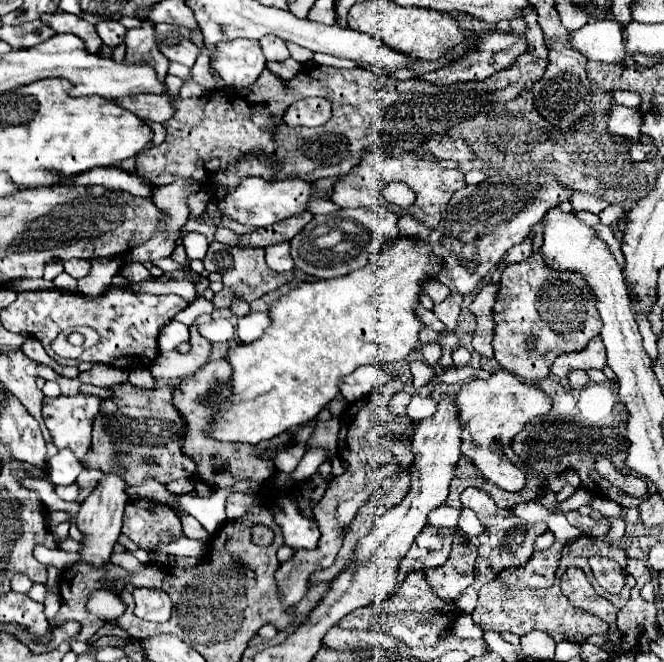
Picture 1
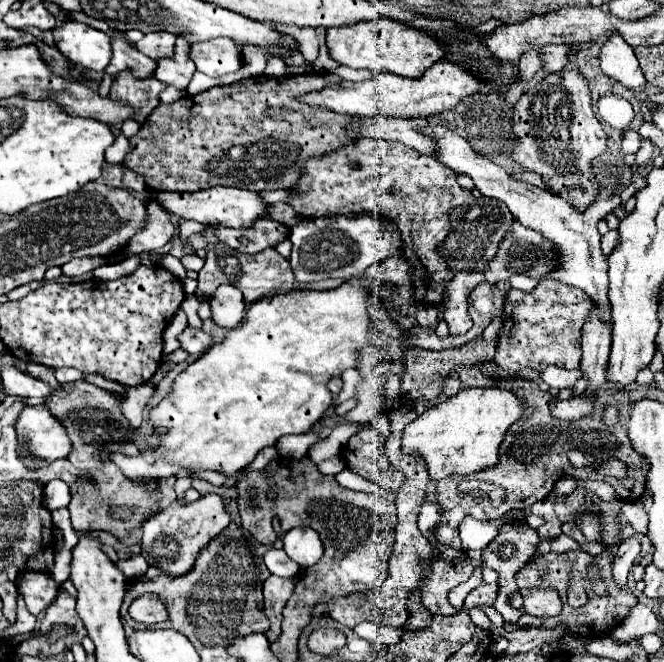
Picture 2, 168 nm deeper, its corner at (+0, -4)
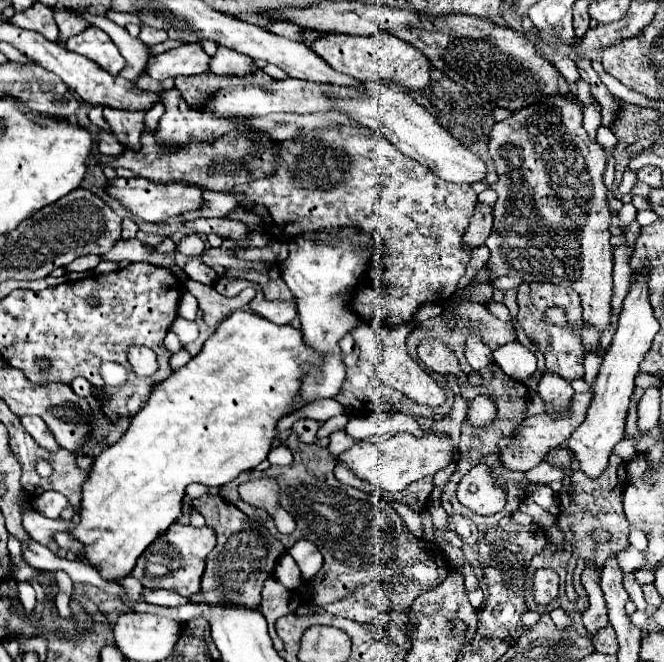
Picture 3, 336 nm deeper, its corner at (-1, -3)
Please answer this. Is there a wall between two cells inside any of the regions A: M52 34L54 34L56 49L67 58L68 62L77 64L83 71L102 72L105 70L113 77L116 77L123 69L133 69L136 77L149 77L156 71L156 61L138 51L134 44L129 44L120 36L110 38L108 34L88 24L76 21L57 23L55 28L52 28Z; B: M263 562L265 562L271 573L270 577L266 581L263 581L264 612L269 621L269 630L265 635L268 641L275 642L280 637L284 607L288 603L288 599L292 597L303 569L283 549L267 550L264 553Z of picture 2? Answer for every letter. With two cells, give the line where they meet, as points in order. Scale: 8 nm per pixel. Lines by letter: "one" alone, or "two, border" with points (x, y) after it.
A: two, border (111, 38), (110, 58), (105, 69)
B: two, border (271, 575), (276, 574), (285, 577), (294, 574), (299, 575)

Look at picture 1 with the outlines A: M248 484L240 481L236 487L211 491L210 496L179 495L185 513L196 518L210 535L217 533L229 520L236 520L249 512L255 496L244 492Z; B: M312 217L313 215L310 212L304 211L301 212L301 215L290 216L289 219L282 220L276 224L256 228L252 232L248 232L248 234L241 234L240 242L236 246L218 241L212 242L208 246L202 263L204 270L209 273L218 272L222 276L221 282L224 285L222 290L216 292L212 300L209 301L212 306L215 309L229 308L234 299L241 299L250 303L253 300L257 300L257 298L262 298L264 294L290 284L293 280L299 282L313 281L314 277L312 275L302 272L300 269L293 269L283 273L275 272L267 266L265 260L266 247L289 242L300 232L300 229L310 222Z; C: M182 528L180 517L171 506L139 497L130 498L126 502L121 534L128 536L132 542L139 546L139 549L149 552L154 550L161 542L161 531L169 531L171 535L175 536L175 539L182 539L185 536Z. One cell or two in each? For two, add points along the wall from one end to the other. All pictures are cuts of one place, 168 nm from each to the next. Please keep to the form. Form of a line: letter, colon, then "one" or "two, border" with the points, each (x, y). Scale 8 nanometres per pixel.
A: two, border (243, 492), (240, 489), (236, 489), (225, 499), (224, 510), (227, 520)
B: two, border (237, 245), (240, 247), (264, 248)
C: one

